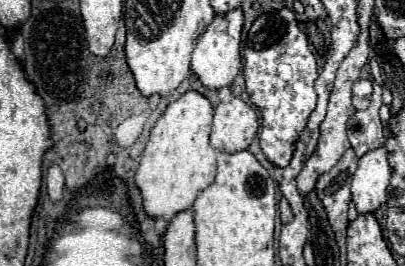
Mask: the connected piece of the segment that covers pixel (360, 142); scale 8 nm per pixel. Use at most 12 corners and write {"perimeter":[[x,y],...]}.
{"perimeter":[[382,87],[366,111],[348,119],[348,139],[358,157],[384,145],[378,117]]}

